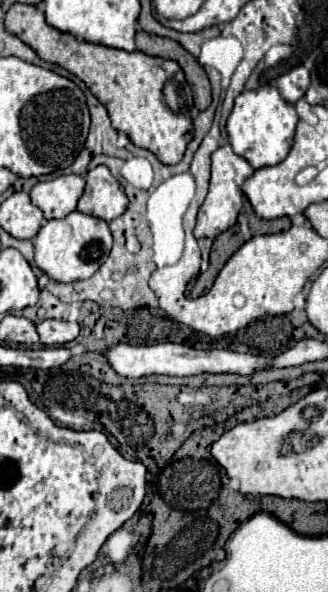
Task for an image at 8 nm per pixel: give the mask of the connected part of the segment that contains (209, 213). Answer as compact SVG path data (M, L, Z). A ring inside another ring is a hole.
M229 144L219 146L211 154L211 184L209 184L209 194L197 214L197 226L193 230L195 238L215 238L237 222L237 214L241 212L241 206L243 206L241 184L251 174L253 174L251 164L247 164L247 160L243 160L243 156L237 156Z

